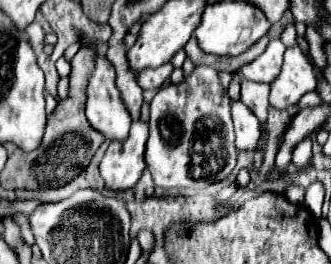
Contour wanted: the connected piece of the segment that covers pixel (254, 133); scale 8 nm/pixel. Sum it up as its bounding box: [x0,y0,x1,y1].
[232,102,260,152]

